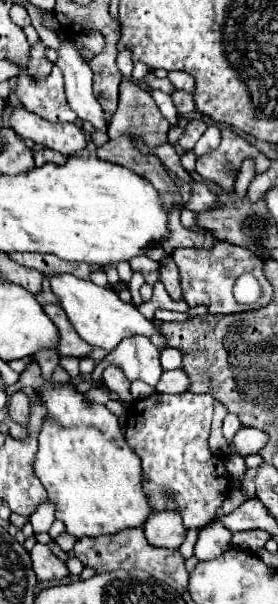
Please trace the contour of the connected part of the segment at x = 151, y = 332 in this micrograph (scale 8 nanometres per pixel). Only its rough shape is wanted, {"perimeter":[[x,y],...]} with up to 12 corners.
{"perimeter":[[51,276],[77,334],[113,352],[123,338],[169,346],[159,324],[115,290]]}

